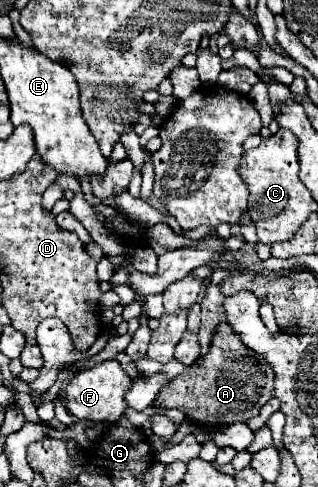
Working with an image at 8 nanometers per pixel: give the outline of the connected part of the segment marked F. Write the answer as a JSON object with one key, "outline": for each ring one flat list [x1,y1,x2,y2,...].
{"outline":[[115,360,101,362,89,370,77,372,63,388,63,398,67,410,79,420,95,420,95,422,117,422,125,412,125,390,129,390,131,378,121,370]]}

